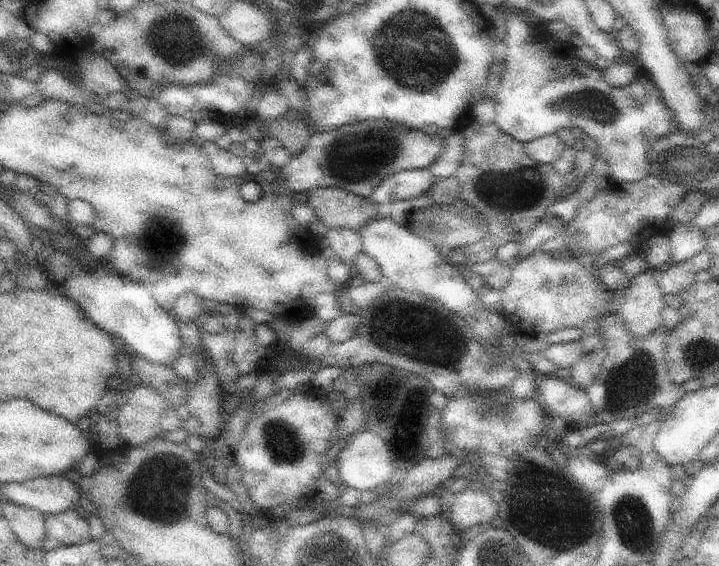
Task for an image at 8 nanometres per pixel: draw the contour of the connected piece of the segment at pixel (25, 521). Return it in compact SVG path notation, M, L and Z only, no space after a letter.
M13 502L1 504L1 516L11 526L15 538L31 550L41 550L45 542L45 514Z

